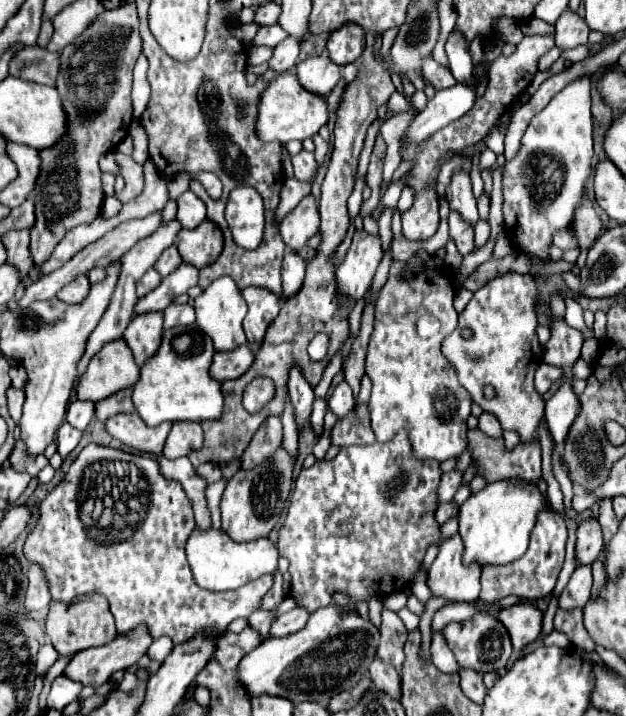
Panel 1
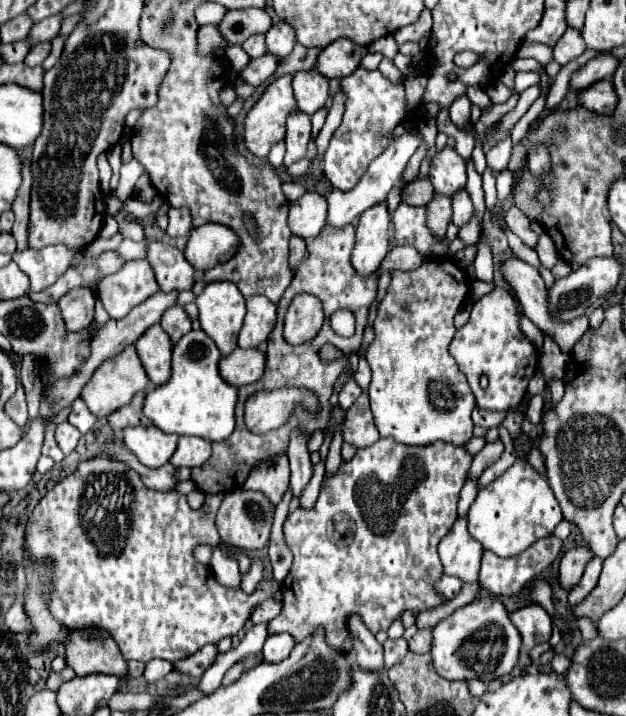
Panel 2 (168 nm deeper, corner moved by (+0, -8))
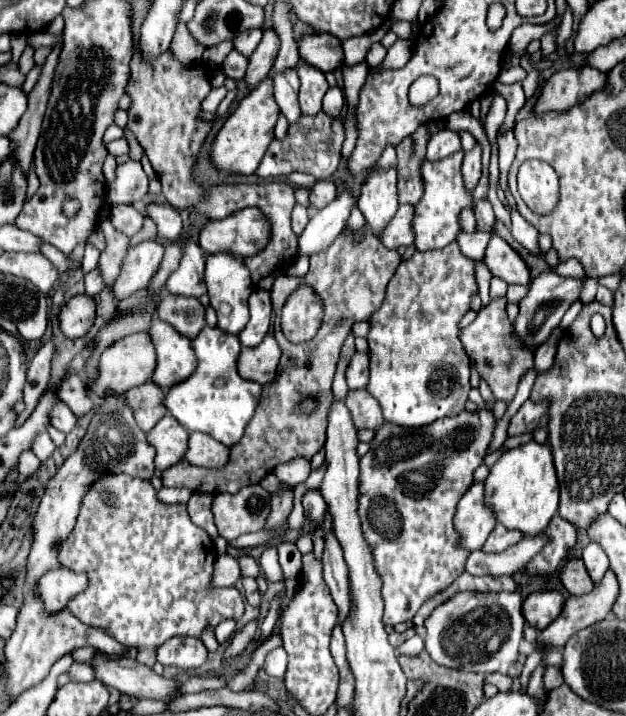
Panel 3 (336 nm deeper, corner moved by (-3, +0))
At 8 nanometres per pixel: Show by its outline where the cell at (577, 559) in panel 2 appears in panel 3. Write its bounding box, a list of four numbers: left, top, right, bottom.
[560,560,594,596]

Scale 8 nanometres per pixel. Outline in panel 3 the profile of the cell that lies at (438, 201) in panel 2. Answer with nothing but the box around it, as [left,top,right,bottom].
[414,152,474,252]

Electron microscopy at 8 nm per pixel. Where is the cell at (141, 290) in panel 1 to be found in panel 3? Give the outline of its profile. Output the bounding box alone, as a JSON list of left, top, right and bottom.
[110,240,164,300]

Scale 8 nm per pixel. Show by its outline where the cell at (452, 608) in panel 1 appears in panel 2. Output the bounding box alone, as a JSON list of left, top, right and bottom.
[409,628,433,652]

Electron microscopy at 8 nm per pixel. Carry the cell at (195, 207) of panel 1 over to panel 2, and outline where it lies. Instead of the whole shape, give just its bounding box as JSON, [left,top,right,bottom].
[167,208,193,236]

